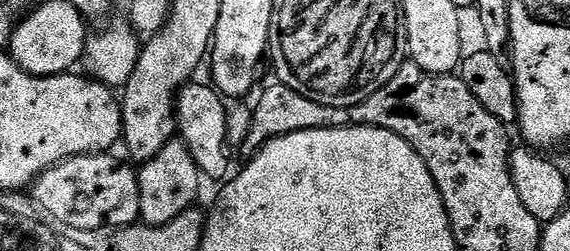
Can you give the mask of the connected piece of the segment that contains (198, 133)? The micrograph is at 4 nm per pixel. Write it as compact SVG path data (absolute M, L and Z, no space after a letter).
M190 82L177 93L177 130L180 139L184 140L187 150L191 150L191 158L195 158L195 166L201 171L206 181L230 179L229 152L231 145L228 140L227 122L230 109L220 92L212 83L197 84Z

